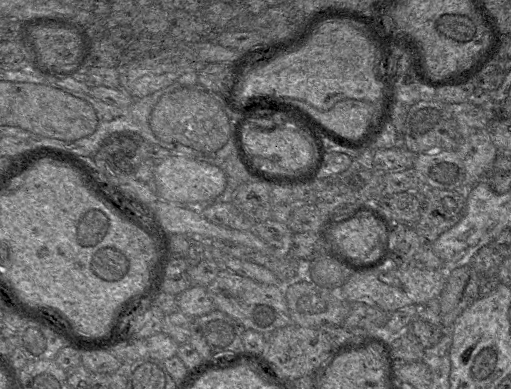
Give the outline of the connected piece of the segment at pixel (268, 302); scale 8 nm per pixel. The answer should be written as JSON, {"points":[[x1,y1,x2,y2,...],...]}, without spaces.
{"points":[[221,269,207,286,207,290,214,308,227,313,240,322,245,329,253,329,269,335,279,328,292,324,284,295,284,285,257,282,228,269]]}

